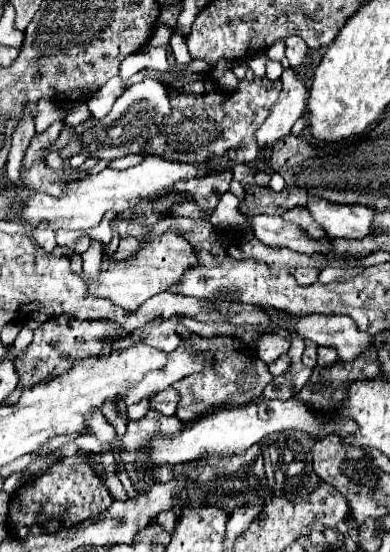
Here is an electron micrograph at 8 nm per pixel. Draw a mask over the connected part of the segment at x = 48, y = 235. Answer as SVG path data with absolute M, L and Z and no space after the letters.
M38 225L38 227L36 227L34 241L48 252L52 251L57 245L56 241L54 241L54 231L50 231L48 225Z

